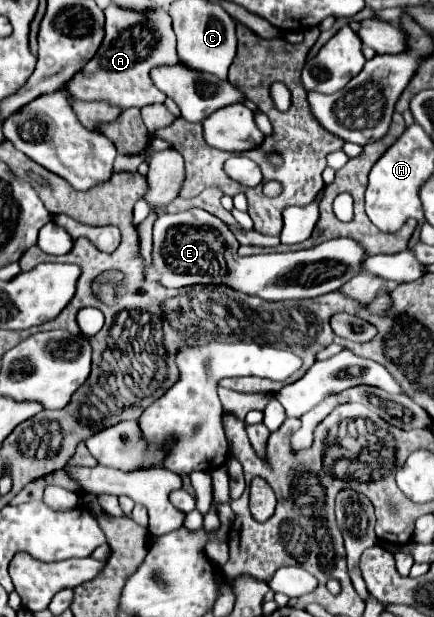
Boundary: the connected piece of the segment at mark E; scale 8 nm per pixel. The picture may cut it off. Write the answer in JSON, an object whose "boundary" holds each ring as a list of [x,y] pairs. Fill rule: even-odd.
{"boundary":[[[190,209],[176,215],[162,213],[154,223],[152,265],[158,273],[158,283],[164,287],[186,287],[198,283],[228,285],[230,289],[262,297],[264,301],[318,297],[336,291],[348,279],[358,275],[362,257],[364,249],[348,237],[338,237],[304,251],[240,257],[238,241],[232,231],[218,217],[202,209]]]}

